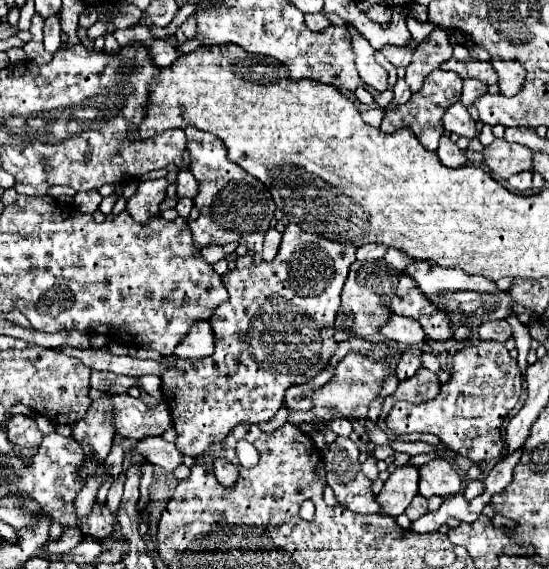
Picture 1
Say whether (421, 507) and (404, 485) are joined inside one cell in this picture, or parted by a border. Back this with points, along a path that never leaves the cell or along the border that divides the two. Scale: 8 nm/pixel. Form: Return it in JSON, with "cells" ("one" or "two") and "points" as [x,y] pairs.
{"cells":"two","points":[[405,513],[407,506],[411,504],[413,498],[415,498],[415,496],[418,493]]}

